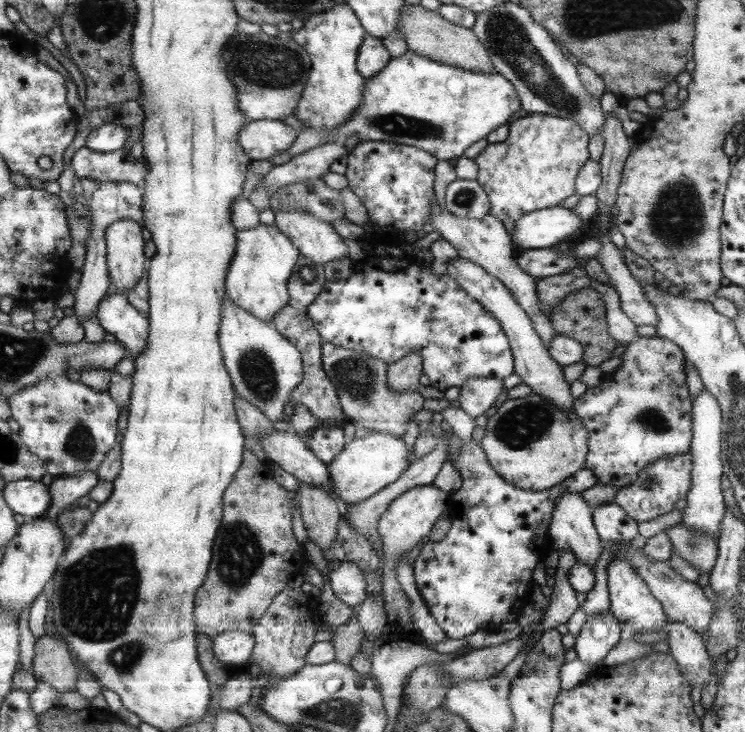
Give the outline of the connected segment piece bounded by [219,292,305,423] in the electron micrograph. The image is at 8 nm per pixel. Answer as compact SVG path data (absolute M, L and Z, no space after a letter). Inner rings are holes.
M226 292L219 342L222 344L223 358L234 383L235 394L260 410L272 423L283 420L286 398L290 398L290 392L303 381L305 373L299 347L280 334L278 328L270 322L264 323L264 320L240 308L239 304L232 303Z

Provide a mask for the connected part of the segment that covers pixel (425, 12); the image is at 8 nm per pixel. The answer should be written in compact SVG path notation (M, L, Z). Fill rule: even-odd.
M422 5L404 7L400 15L400 24L396 30L402 32L407 42L408 50L414 54L423 55L438 63L463 67L464 70L495 72L495 65L483 41L475 31L467 27L448 22L437 10L425 9Z

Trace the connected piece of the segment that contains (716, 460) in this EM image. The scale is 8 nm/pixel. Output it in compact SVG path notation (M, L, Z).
M705 389L696 400L692 400L692 418L695 418L695 437L692 439L694 468L691 472L692 488L686 497L687 505L683 509L681 522L692 534L692 544L696 544L700 536L710 536L714 542L720 540L720 521L727 507L721 487L721 478L724 475L721 461L722 417L718 401Z

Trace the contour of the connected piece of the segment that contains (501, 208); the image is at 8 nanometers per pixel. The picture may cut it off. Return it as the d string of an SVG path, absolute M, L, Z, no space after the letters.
M532 113L531 115L527 115L524 117L520 117L516 121L513 121L509 125L509 133L508 136L502 141L494 144L488 143L487 146L480 152L480 154L474 159L478 167L478 176L476 177L476 181L478 184L486 191L490 201L490 210L489 214L491 214L496 220L506 220L508 216L512 218L512 220L520 220L520 218L524 217L525 214L530 212L534 212L535 210L555 207L562 202L562 200L566 200L566 198L570 198L573 194L575 194L575 182L577 177L579 176L580 169L583 168L584 165L587 164L588 159L590 158L590 135L579 126L578 122L575 122L575 119L572 118L558 118L555 115L550 115L546 113Z

